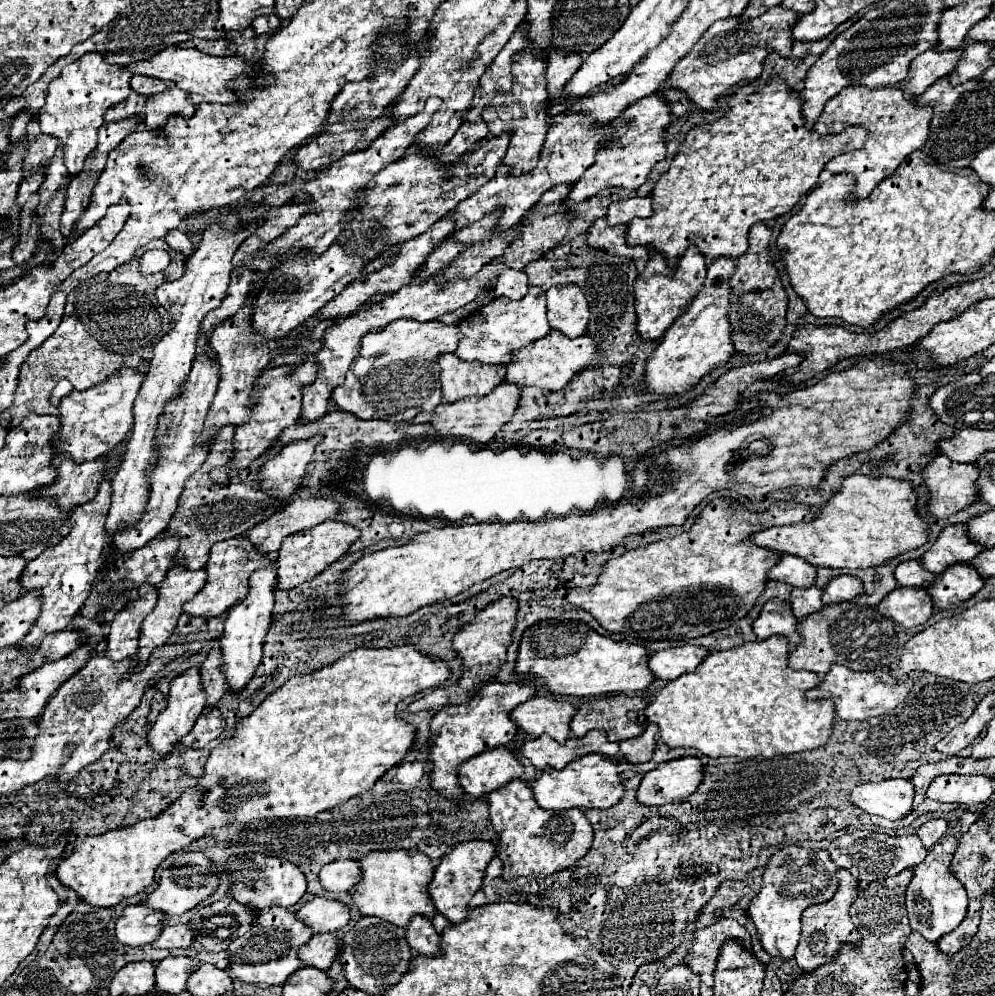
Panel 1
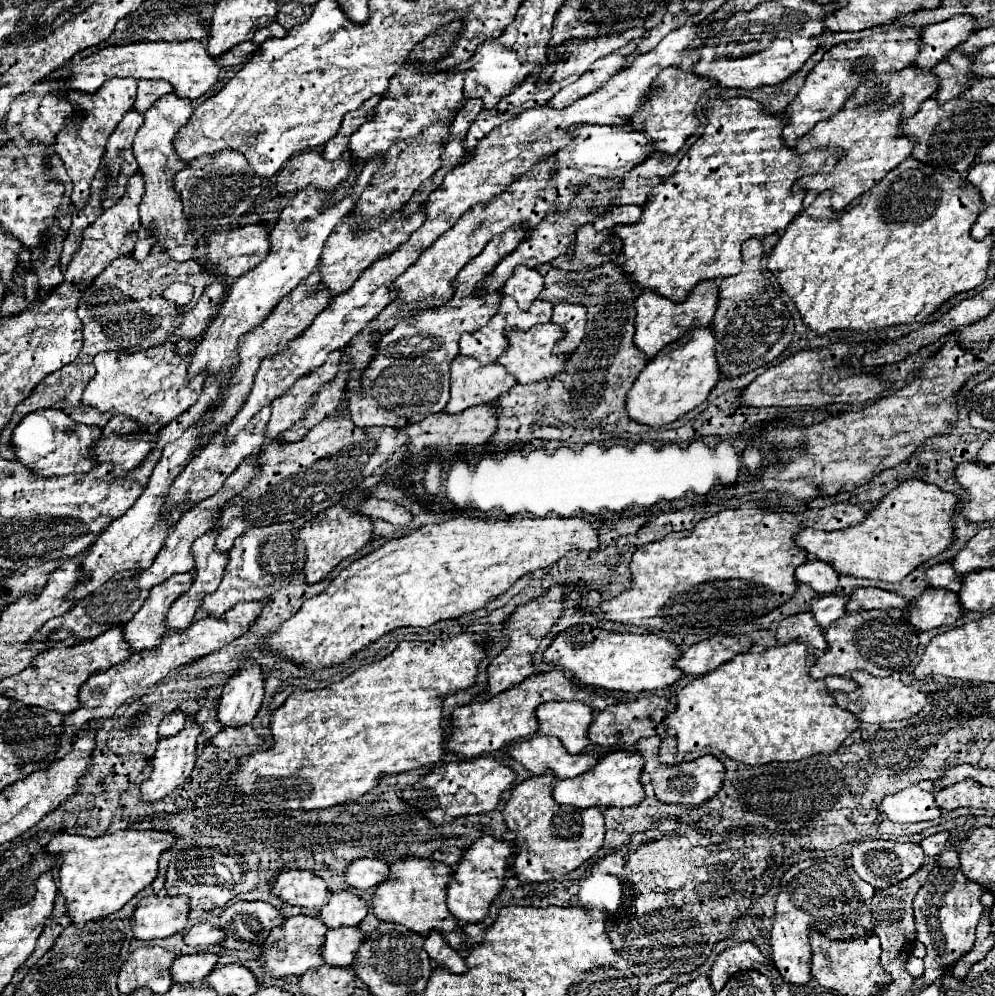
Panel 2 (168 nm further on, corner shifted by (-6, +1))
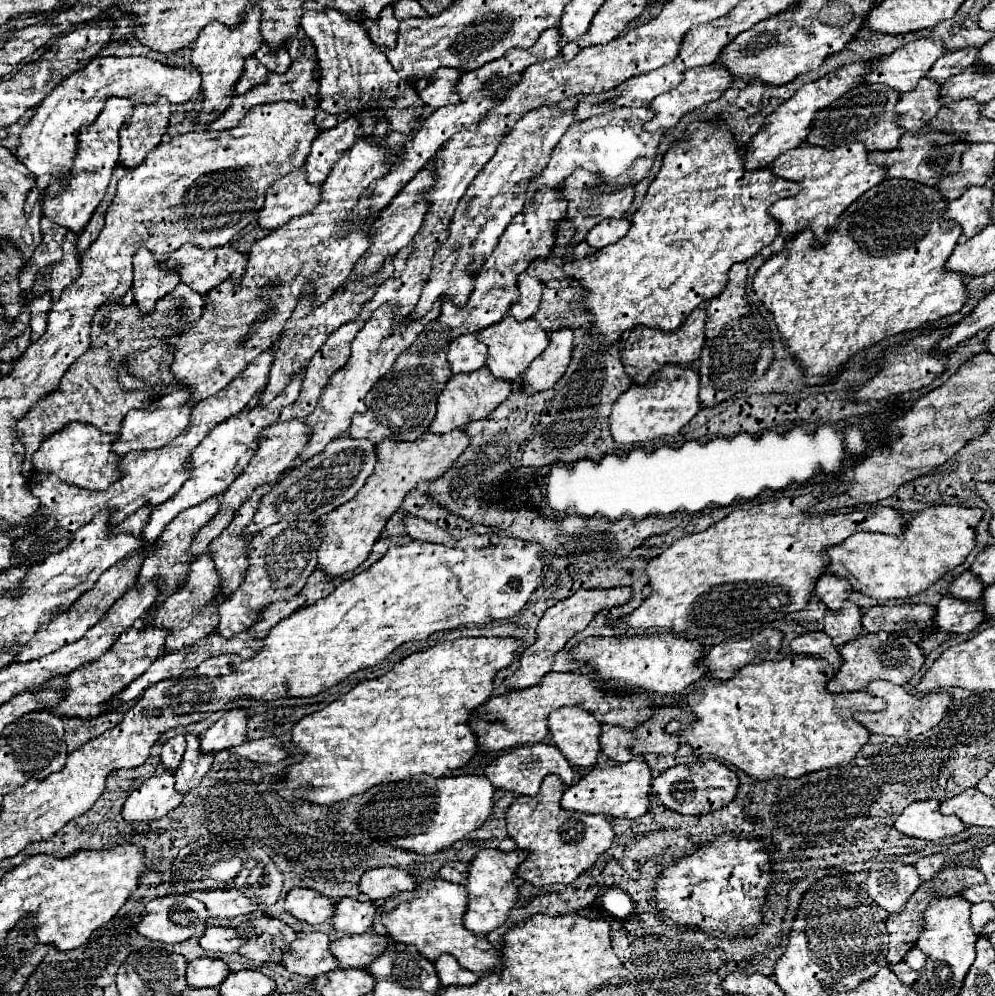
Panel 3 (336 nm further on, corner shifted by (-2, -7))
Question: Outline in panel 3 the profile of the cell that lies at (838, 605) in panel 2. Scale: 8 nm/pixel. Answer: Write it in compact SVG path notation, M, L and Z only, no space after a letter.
M850 606L850 610L842 612L828 610L824 618L824 632L832 638L834 646L844 646L844 642L852 642L852 638L862 634L860 618L862 610L858 606Z

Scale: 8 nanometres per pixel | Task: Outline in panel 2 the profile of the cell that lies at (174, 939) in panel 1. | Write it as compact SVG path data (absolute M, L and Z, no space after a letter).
M200 922L194 924L186 934L184 934L184 942L196 950L206 950L218 942L224 940L224 930L216 928L214 924L208 922Z

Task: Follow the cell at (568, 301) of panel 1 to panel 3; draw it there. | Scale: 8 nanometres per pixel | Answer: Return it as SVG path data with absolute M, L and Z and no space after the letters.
M572 330L550 332L548 338L550 344L544 350L544 354L540 354L540 358L536 358L536 362L532 362L528 370L524 370L524 386L522 386L524 394L552 388L552 384L562 378L562 374L570 364Z

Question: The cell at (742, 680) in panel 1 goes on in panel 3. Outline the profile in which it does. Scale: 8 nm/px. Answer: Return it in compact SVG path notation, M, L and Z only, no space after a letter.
M788 656L780 662L748 664L732 680L710 684L704 688L702 694L690 694L688 706L694 710L698 720L694 724L688 724L678 734L686 738L686 742L692 746L698 758L720 758L756 780L770 780L776 776L800 778L816 770L846 766L870 738L870 732L854 720L852 712L878 712L884 710L886 704L882 698L874 698L868 692L830 694L826 690L826 684L832 678L832 674L834 670L826 660L812 656Z

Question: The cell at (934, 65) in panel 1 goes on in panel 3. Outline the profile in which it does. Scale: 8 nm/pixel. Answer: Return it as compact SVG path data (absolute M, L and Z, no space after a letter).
M862 84L844 96L840 96L832 106L820 110L810 126L808 144L812 146L846 146L848 142L864 142L868 152L888 152L898 146L904 130L896 122L894 106L900 98L900 92L884 84Z

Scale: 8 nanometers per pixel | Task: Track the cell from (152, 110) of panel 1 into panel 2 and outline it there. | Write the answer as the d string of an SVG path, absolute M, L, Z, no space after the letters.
M170 92L168 96L158 98L144 114L144 126L138 130L136 140L134 140L134 156L136 162L140 166L140 174L146 182L146 192L140 204L140 222L146 224L154 224L156 230L154 234L158 236L158 244L162 244L162 248L176 260L176 262L184 262L192 258L192 250L196 246L196 236L194 230L190 226L190 220L184 218L184 210L180 204L180 196L176 194L174 188L174 174L178 174L180 170L184 170L184 162L176 156L172 140L176 138L178 130L190 121L194 109L191 101L176 96L174 92Z

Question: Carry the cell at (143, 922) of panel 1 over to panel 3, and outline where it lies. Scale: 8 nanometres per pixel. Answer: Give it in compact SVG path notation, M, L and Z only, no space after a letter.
M180 894L170 898L174 904L156 904L162 898L156 898L148 902L144 918L138 924L138 932L150 940L160 940L160 942L184 942L192 936L202 936L206 926L208 926L208 912L206 906L188 896Z

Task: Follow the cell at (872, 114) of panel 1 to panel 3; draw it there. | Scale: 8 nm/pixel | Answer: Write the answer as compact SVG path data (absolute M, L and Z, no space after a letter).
M850 144L844 148L816 148L816 146L798 146L794 150L788 150L780 154L772 166L772 174L784 178L784 180L794 180L800 182L800 192L790 198L782 198L776 204L770 206L768 214L780 222L780 234L786 240L792 240L798 232L802 230L812 230L814 238L822 244L826 240L828 228L836 222L836 218L856 200L860 198L866 190L874 188L880 184L886 176L884 168L872 166L868 162L868 152L864 144Z

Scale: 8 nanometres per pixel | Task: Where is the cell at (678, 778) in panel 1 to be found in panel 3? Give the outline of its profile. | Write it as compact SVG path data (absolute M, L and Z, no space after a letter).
M704 760L702 764L692 764L692 766L672 766L652 782L654 794L660 798L660 802L668 810L686 816L702 816L728 806L728 802L736 798L738 786L740 786L738 776L728 766L716 760Z

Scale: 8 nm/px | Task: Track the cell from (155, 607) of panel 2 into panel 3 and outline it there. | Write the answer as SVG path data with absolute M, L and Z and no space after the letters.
M202 554L198 560L192 562L190 576L188 576L186 584L178 592L168 596L164 606L154 608L152 624L164 626L164 628L170 630L170 636L166 638L166 648L170 652L180 650L184 646L192 646L200 638L206 638L208 634L216 632L216 626L218 626L218 620L220 620L218 604L222 602L222 600L214 598L216 596L216 584L220 584L220 574L216 574L212 554Z

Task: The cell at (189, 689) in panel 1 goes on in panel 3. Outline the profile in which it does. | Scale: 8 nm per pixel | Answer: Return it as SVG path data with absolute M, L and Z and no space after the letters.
M158 768L154 778L148 778L136 792L132 792L122 808L126 822L160 820L182 802L182 794L174 790L174 774Z

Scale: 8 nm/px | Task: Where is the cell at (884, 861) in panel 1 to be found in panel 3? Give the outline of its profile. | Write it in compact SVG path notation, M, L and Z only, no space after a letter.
M894 860L874 862L866 880L868 894L890 916L904 910L904 904L920 884L922 880L914 866L906 866Z

